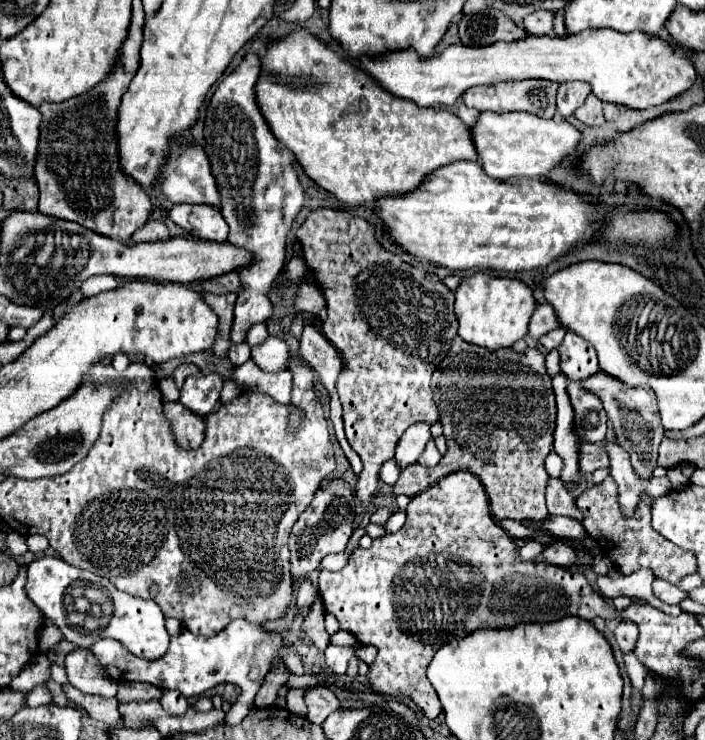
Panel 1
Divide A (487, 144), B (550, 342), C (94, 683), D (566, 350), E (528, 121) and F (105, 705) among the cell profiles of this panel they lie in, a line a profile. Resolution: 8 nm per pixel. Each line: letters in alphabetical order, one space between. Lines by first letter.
A E
B
C
D
F

